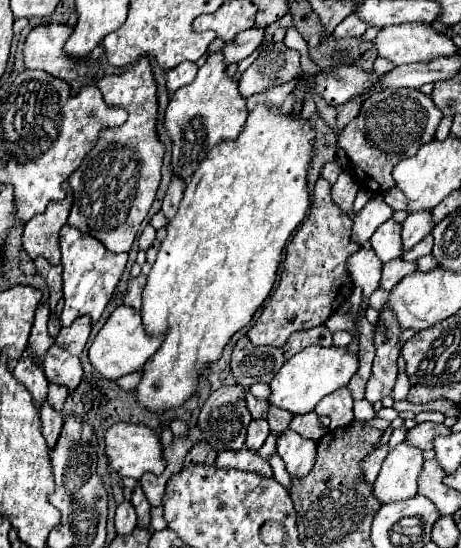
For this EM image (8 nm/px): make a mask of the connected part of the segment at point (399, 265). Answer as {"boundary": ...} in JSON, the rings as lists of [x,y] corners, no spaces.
{"boundary":[[[396,258],[388,264],[384,264],[382,278],[380,278],[380,288],[392,290],[398,284],[398,280],[402,280],[406,274],[410,274],[414,270],[416,270],[416,262],[406,262],[402,258]]]}

